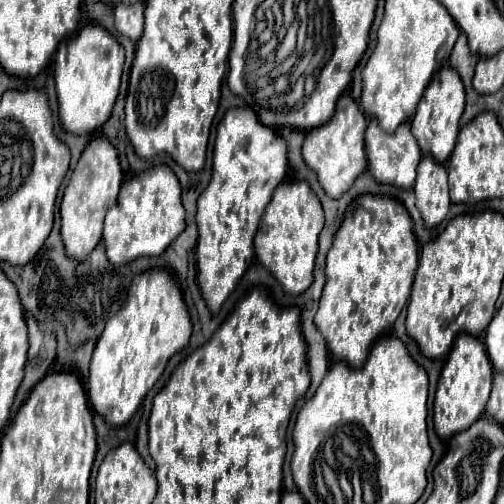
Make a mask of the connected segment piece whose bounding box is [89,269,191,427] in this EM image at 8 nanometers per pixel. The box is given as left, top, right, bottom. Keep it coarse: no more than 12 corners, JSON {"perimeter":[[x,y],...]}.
{"perimeter":[[137,277],[91,359],[109,427],[135,415],[189,343],[177,279]]}

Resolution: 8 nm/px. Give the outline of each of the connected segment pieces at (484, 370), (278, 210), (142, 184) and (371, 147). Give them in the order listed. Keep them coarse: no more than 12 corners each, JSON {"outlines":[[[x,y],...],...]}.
{"outlines":[[[461,333],[443,367],[433,423],[441,441],[483,417],[493,365]],[[281,183],[255,233],[261,265],[289,295],[313,283],[321,205]],[[167,165],[121,185],[105,217],[115,265],[157,257],[185,231]],[[369,123],[369,173],[411,189],[421,149],[409,125],[390,135]]]}

